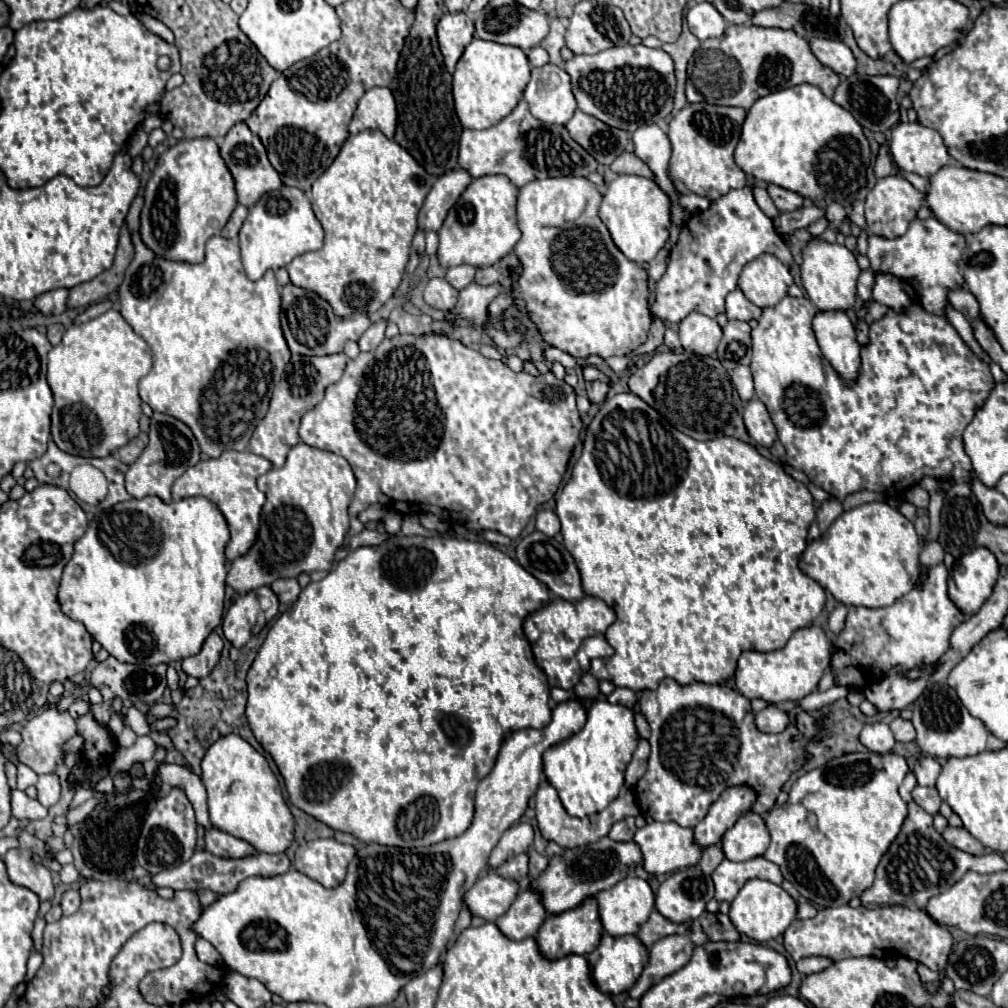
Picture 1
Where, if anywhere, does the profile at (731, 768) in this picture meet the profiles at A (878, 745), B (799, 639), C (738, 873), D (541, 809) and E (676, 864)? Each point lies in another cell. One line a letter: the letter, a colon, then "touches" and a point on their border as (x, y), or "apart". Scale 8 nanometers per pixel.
A: apart
B: touches (741, 692)
C: apart
D: touches (636, 802)
E: touches (674, 822)

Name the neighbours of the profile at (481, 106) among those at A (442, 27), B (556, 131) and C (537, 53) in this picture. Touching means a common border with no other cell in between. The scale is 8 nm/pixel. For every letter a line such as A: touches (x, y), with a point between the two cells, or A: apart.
A: touches (462, 54)
B: touches (494, 124)
C: touches (527, 59)

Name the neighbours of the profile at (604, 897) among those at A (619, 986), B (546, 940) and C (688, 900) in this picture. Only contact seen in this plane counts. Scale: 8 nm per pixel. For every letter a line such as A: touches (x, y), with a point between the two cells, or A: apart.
A: touches (619, 935)
B: touches (599, 913)
C: touches (654, 901)

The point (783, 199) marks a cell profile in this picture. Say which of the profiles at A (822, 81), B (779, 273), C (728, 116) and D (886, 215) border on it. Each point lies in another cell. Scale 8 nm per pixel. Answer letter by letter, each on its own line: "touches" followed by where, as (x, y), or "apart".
A: apart
B: apart
C: apart
D: apart

